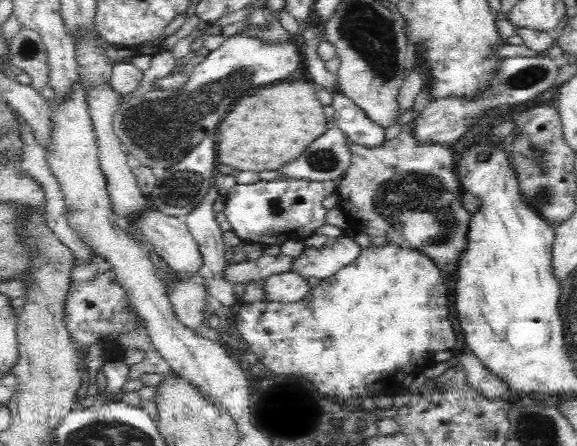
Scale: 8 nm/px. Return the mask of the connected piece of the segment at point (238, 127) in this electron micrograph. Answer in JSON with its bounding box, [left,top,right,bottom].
[215,80,328,172]

